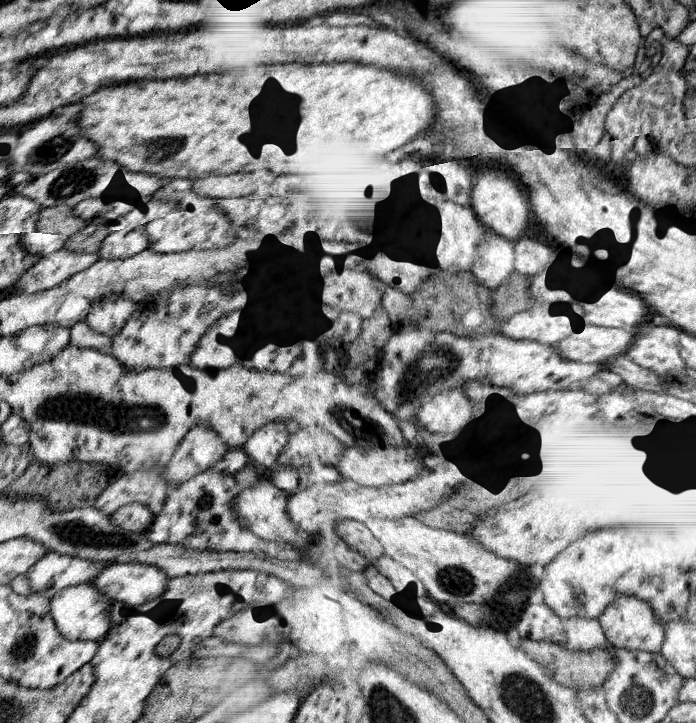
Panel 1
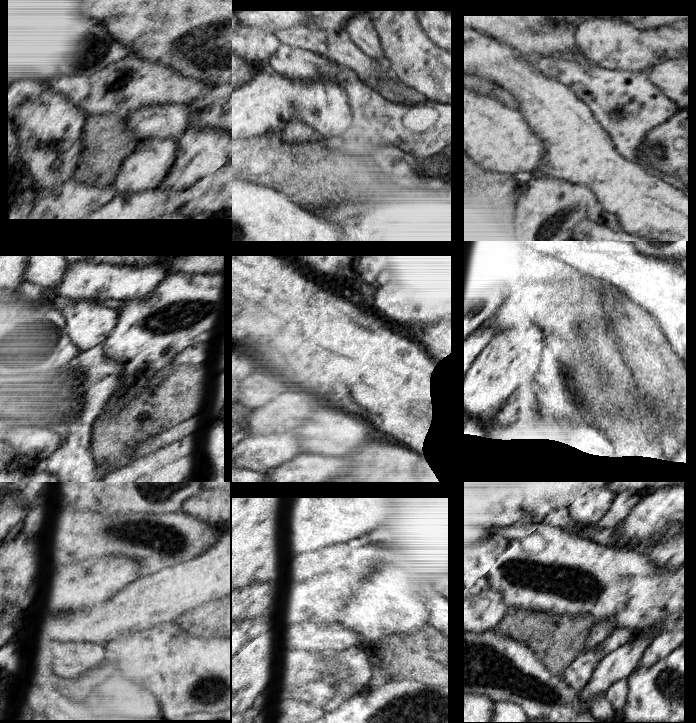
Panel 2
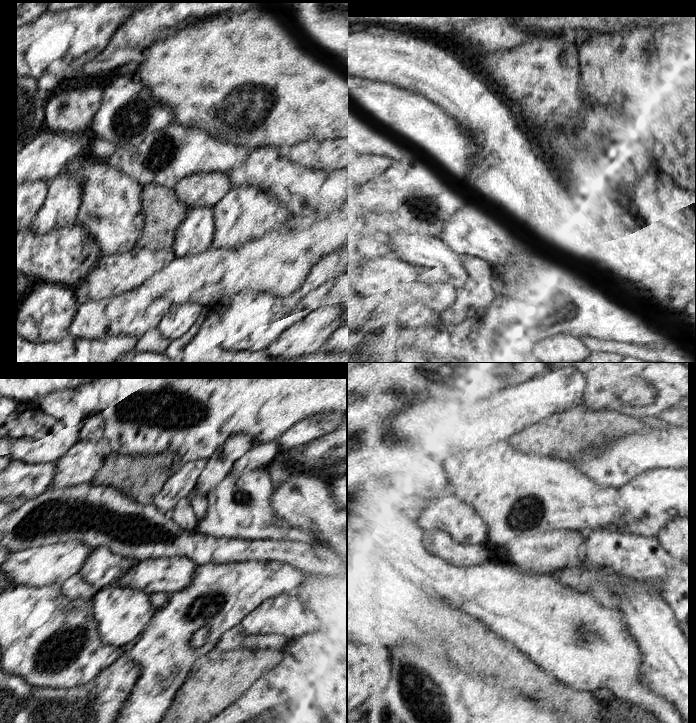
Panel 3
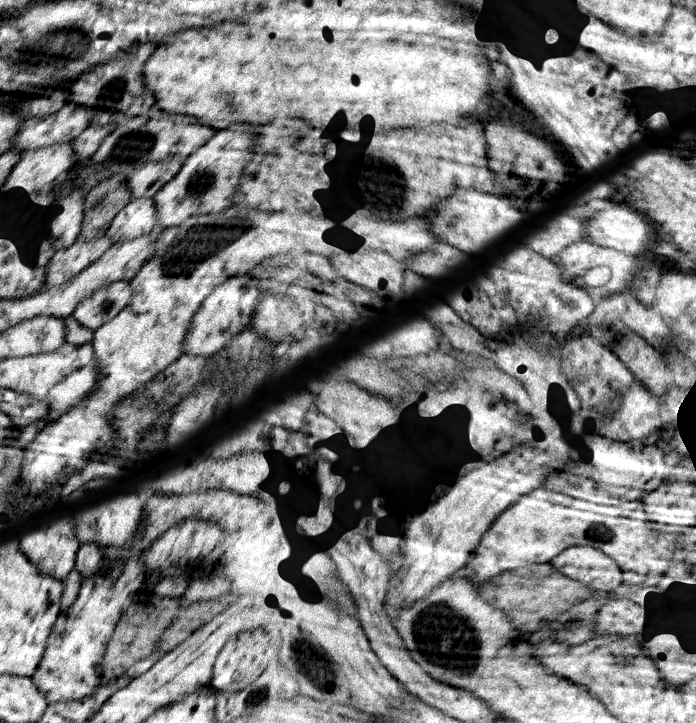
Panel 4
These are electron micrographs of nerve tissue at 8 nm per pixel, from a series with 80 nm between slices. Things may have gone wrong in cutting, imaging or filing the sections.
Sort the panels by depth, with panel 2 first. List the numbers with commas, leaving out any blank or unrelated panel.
2, 3, 1, 4

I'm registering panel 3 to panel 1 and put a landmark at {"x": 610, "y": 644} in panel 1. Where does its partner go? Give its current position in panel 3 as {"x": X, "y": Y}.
{"x": 673, "y": 562}

